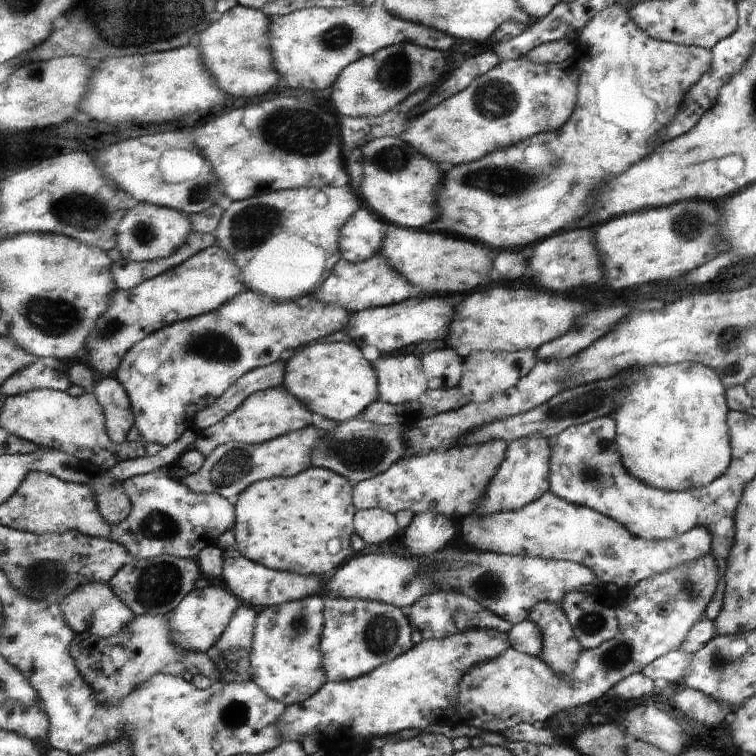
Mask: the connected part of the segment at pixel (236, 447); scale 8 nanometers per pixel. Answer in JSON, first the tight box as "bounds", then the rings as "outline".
{"bounds":[182,425,324,504],"outline":[[[311,425],[257,445],[240,441],[225,442],[205,457],[202,468],[196,474],[188,474],[182,481],[196,494],[219,494],[234,504],[239,494],[256,481],[272,477],[291,477],[310,467],[312,450],[316,450],[316,442],[320,442],[322,434],[324,430],[318,430]]]}

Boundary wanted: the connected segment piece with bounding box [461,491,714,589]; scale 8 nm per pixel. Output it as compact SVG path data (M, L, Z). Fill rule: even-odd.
M550 491L538 501L515 512L486 516L468 515L461 519L463 539L470 547L484 552L522 555L552 560L572 561L595 571L605 584L631 589L645 578L654 578L683 563L694 564L711 552L711 531L696 527L672 540L644 540L591 507L566 502Z

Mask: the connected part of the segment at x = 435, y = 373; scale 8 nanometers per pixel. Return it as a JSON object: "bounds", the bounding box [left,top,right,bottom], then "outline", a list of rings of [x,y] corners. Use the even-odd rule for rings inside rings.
{"bounds":[421,347,462,389],"outline":[[[447,347],[436,349],[421,359],[430,389],[448,389],[459,386],[462,378],[462,358]]]}

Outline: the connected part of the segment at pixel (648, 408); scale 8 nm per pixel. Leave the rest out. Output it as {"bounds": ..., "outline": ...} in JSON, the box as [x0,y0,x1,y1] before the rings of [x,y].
{"bounds":[610,362,734,492],"outline":[[[689,362],[650,365],[627,373],[632,382],[626,386],[620,406],[610,414],[616,422],[616,446],[624,468],[648,486],[668,492],[699,489],[722,477],[734,459],[727,424],[730,410],[720,374],[712,367]]]}

